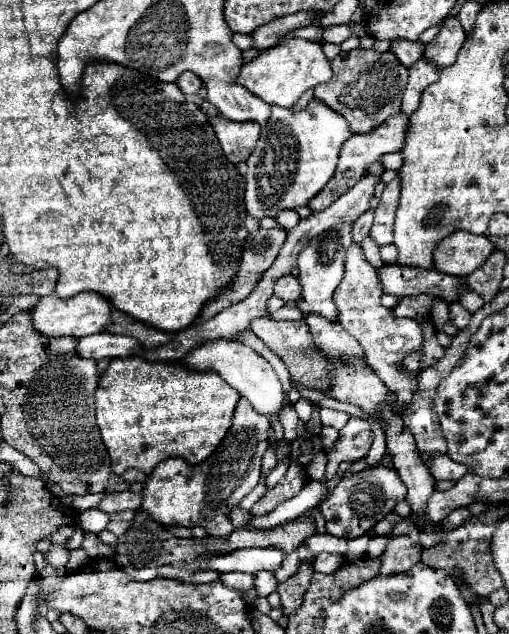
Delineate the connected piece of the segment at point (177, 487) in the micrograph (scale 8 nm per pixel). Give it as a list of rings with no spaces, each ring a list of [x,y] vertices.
[[[241,397],[233,415],[233,423],[215,453],[197,465],[189,465],[181,457],[169,457],[161,461],[147,477],[141,509],[161,525],[199,525],[209,535],[227,537],[235,529],[227,517],[229,511],[233,511],[261,479],[261,461],[263,453],[269,449],[269,437],[269,417],[257,413],[253,405]]]

